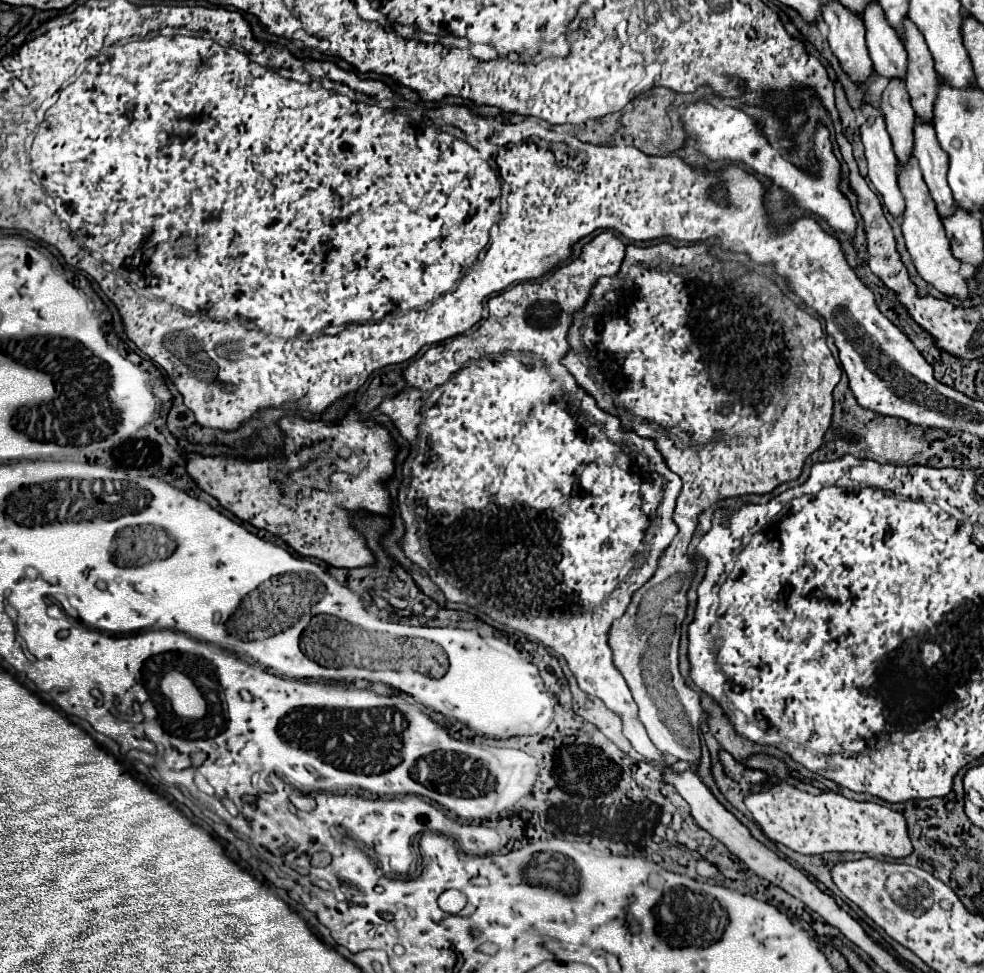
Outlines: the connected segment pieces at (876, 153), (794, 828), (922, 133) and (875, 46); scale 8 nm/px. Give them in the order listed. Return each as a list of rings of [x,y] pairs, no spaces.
[[[868,104],[862,106],[862,112],[868,118],[866,124],[860,126],[860,138],[862,138],[862,144],[866,148],[866,160],[868,160],[868,178],[872,180],[872,184],[876,186],[876,190],[882,194],[884,206],[888,208],[888,212],[894,218],[902,218],[902,210],[904,210],[906,204],[904,204],[902,194],[898,192],[898,158],[896,158],[896,154],[892,150],[892,142],[890,142],[888,130],[886,130],[884,116],[880,114],[880,110],[874,110]]]
[[[780,780],[768,790],[752,792],[744,798],[754,822],[762,828],[766,838],[784,844],[800,854],[826,854],[826,852],[882,852],[882,854],[910,854],[912,844],[906,832],[906,820],[876,802],[848,800],[836,792],[820,796],[802,792],[788,782]]]
[[[916,120],[914,128],[914,156],[920,162],[924,182],[930,188],[930,194],[936,202],[936,210],[940,218],[946,218],[954,212],[954,198],[950,194],[950,186],[946,182],[946,170],[948,170],[948,154],[942,150],[934,128],[930,124],[922,124]]]
[[[870,4],[866,10],[866,44],[870,56],[874,60],[874,68],[880,76],[888,80],[904,80],[906,78],[906,50],[894,32],[894,28],[886,22],[882,8],[878,4]]]

